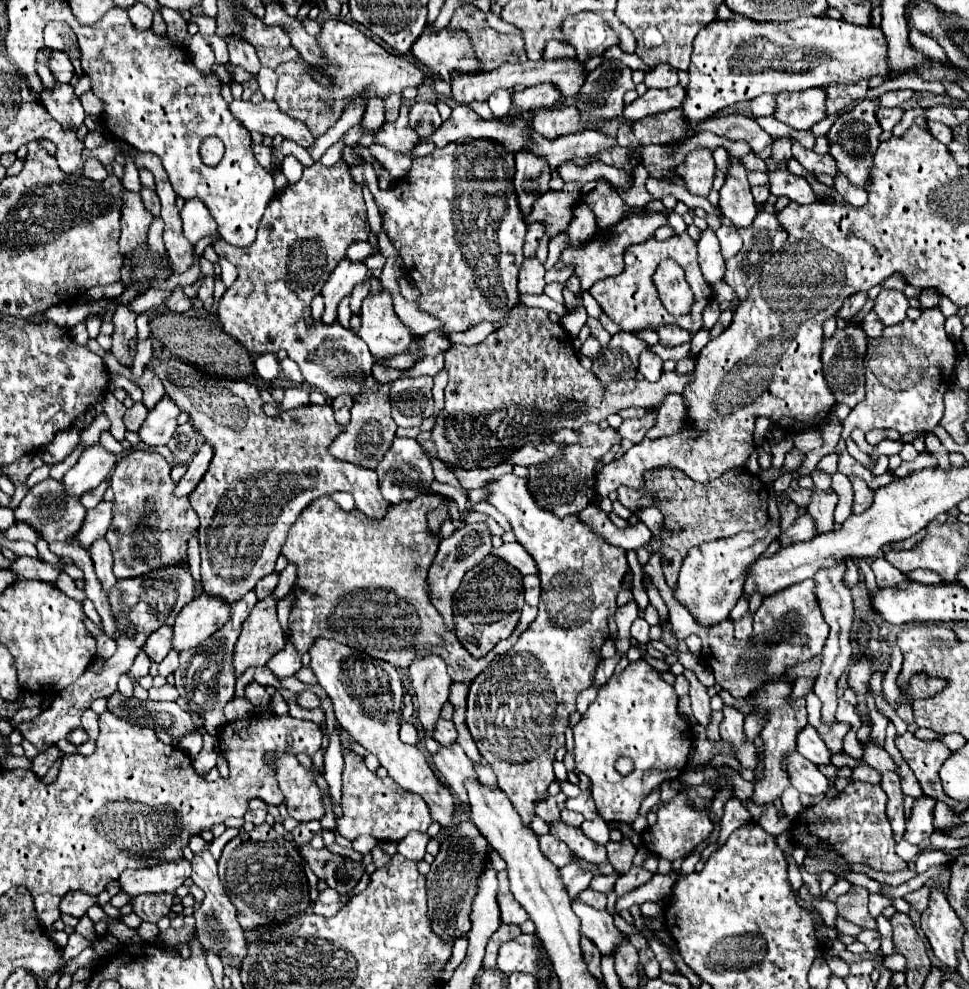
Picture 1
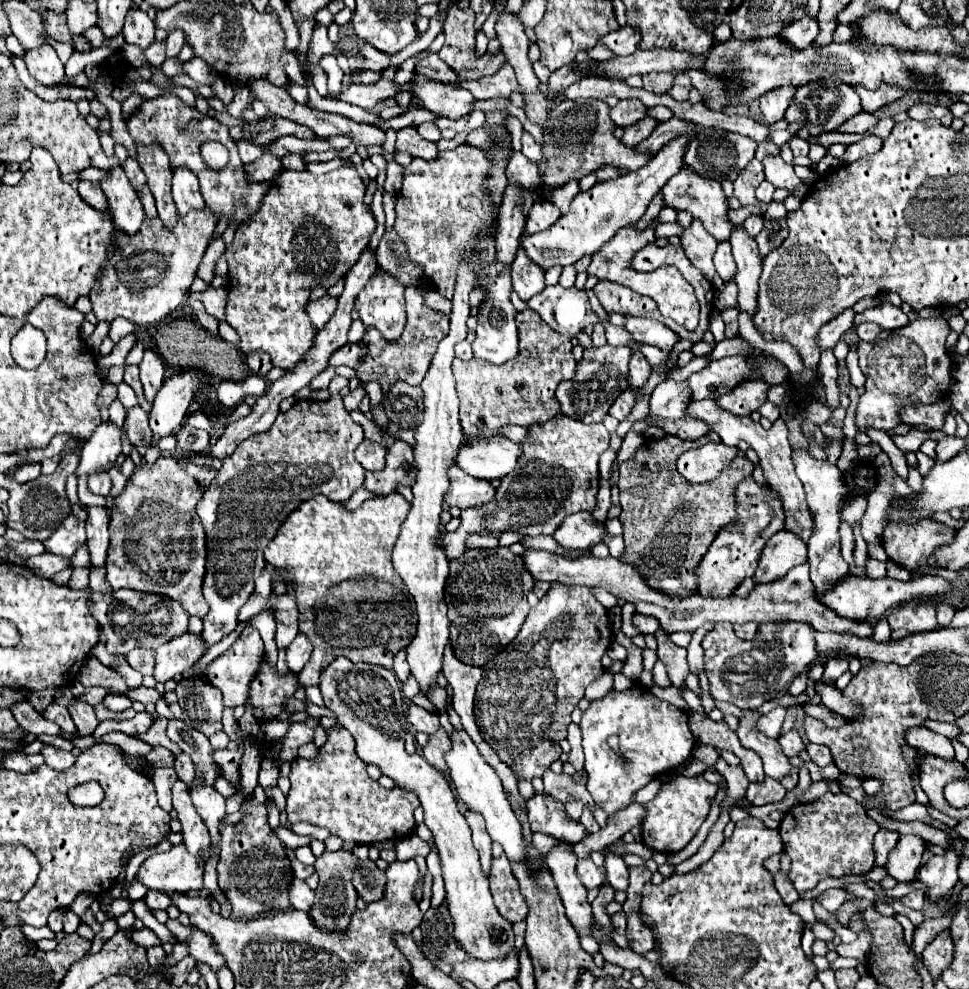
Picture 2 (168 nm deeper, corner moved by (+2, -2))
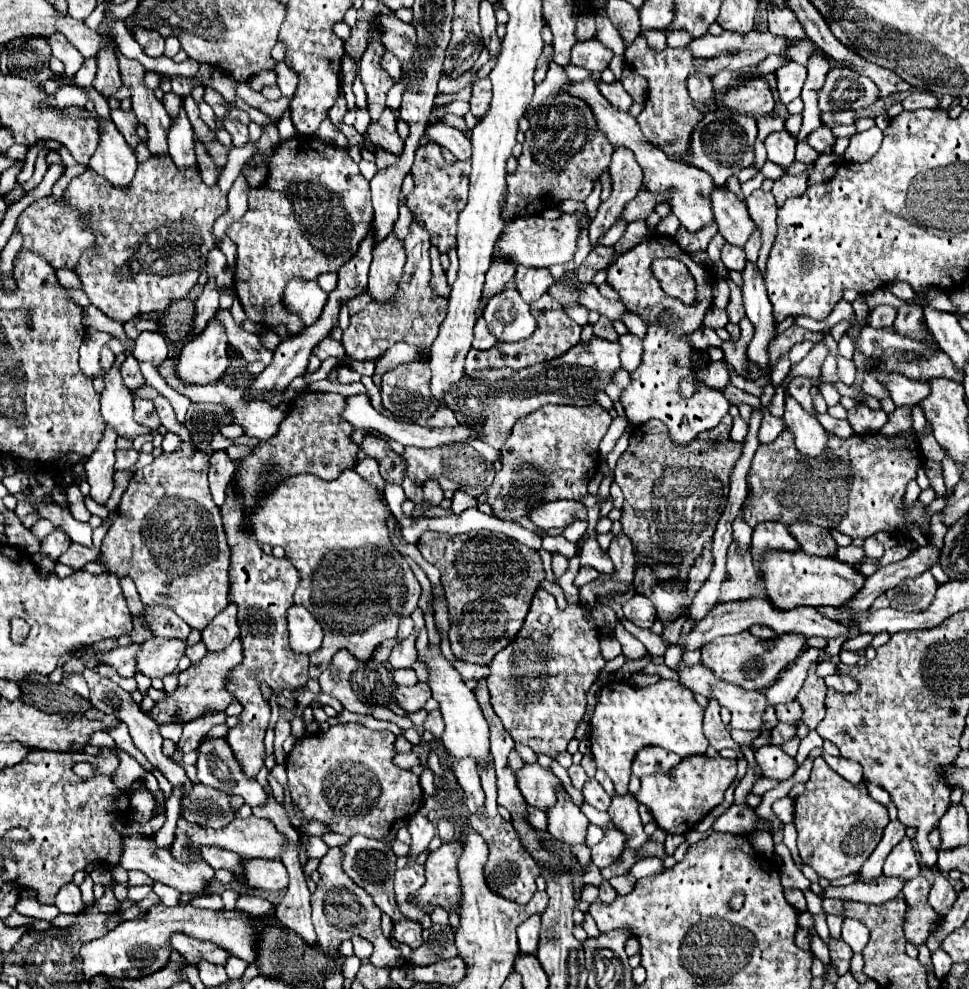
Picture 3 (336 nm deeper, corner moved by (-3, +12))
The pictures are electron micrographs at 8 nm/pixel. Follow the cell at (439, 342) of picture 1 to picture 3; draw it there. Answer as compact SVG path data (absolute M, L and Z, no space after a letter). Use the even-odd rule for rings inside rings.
M478 320L478 324L474 326L474 348L490 350L498 344L500 344L500 340L496 340L496 338L492 338L492 334L488 334L488 328L484 326L484 320Z

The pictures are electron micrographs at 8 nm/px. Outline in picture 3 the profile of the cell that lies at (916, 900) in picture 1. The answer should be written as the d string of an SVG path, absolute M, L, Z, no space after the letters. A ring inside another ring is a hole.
M916 876L912 882L906 882L902 888L902 896L906 900L906 916L904 916L904 934L906 940L914 946L926 944L928 936L940 928L942 916L932 910L928 904L930 882L924 876Z

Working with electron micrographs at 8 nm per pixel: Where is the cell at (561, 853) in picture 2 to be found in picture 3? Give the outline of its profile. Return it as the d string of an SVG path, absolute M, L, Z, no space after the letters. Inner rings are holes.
M566 790L556 792L556 804L548 808L548 832L552 838L564 840L566 844L584 844L588 818L580 812L580 808L572 802Z

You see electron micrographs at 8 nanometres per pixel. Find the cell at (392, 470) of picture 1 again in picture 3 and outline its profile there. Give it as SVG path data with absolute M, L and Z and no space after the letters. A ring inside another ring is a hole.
M364 458L364 460L360 460L358 464L356 464L356 468L354 468L368 484L372 484L372 486L376 486L376 490L382 494L384 492L384 484L382 484L382 476L380 476L380 472L378 472L378 466L376 466L376 462L372 462L370 458Z

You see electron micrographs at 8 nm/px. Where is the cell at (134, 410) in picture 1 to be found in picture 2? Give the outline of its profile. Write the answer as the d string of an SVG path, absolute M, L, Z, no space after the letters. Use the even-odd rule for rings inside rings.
M141 406L127 410L125 432L133 446L149 446L151 444L151 428L147 422L147 412Z

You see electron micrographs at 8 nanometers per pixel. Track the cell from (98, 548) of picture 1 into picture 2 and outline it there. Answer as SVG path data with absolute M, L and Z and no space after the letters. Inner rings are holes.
M87 508L87 546L91 556L91 566L105 568L105 558L109 550L109 514L103 508Z

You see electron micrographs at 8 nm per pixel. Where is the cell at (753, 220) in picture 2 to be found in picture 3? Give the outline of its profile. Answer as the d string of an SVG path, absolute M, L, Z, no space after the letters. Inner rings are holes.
M756 230L756 234L752 234L752 238L750 238L750 240L746 242L746 246L744 246L744 252L746 252L746 258L748 258L748 262L756 264L758 250L760 250L760 232Z

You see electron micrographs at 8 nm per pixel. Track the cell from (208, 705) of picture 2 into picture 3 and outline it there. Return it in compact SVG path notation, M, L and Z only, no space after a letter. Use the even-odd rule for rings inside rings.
M220 712L220 714L204 714L204 718L196 718L196 722L188 722L184 724L184 732L182 732L182 738L180 742L176 744L178 750L182 750L182 754L191 752L198 748L202 736L216 724L224 724L226 722L226 714Z

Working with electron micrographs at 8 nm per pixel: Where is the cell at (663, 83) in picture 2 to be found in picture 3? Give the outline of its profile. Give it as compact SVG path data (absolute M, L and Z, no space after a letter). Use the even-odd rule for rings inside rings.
M640 34L636 40L636 46L632 44L626 48L624 58L630 68L634 68L640 76L648 80L648 96L644 102L644 110L636 118L644 136L660 148L668 158L680 160L684 154L690 150L690 140L696 124L702 120L702 114L694 106L692 98L688 96L686 80L692 76L692 72L702 72L708 78L716 76L720 70L742 70L742 68L752 68L760 60L767 57L765 52L740 52L740 54L716 54L712 58L696 58L688 48L664 48L662 52L656 52L648 46L646 38Z

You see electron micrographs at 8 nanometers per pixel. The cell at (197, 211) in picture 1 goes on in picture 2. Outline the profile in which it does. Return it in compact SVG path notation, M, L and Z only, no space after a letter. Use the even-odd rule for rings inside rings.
M177 168L173 170L173 200L177 212L183 218L191 210L205 210L205 200L199 192L199 180L191 170Z

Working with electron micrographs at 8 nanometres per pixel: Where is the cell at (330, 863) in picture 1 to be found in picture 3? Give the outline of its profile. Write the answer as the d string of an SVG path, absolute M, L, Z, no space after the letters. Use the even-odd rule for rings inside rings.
M340 848L328 850L328 854L320 860L318 872L320 872L320 882L318 882L310 902L312 902L312 922L314 922L314 930L318 934L318 942L320 942L322 950L336 950L340 942L360 936L374 944L374 952L370 956L372 966L378 966L378 968L402 966L406 962L402 952L396 946L392 946L388 936L382 934L382 928L380 928L382 910L378 910L378 906L372 902L368 892L360 890L360 886L356 886L344 874L344 870L340 866Z

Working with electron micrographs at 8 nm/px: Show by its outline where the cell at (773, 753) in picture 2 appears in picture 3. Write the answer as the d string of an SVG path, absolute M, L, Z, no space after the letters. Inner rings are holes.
M680 662L678 668L676 668L676 672L678 672L680 684L682 684L684 688L688 688L688 690L692 690L692 692L696 692L696 694L702 694L702 696L708 698L708 700L714 698L714 700L718 700L720 706L728 708L730 714L732 714L732 722L730 722L732 728L756 730L756 728L762 726L762 712L764 712L764 708L766 708L766 704L768 704L768 702L766 702L766 696L764 696L762 692L748 692L748 690L744 690L744 688L740 688L740 686L736 686L736 684L730 684L730 682L726 682L726 680L714 676L714 672L712 672L708 666L704 666L702 662L698 662L698 664L694 664L694 666L690 666L690 664L686 664L686 662Z

